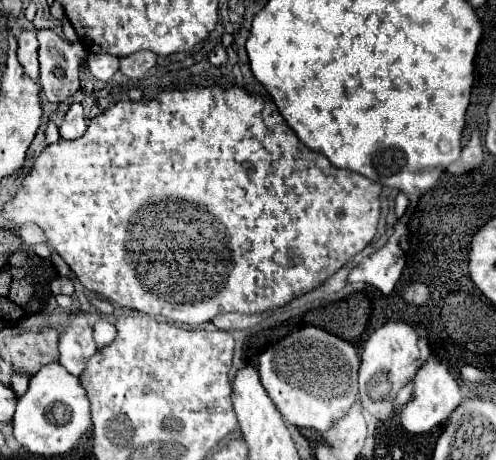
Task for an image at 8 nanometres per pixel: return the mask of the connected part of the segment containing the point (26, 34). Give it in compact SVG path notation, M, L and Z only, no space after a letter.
M22 31L18 37L18 61L24 67L24 73L38 81L38 41L34 39L34 31Z

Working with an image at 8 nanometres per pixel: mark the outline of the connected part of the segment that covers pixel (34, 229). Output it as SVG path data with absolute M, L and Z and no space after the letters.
M24 225L24 227L20 229L20 237L22 237L24 243L30 245L30 247L34 247L34 245L38 245L38 243L46 243L46 235L44 235L44 231L42 231L38 225Z

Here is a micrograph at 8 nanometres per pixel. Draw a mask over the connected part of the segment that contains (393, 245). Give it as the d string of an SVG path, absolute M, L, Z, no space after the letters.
M399 222L394 228L395 233L382 249L366 257L358 267L350 271L348 283L370 283L382 293L390 293L396 287L404 269L404 251L398 247L398 240L407 233L408 228Z

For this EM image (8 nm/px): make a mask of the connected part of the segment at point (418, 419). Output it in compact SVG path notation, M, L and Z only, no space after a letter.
M430 357L426 361L426 365L416 373L416 379L414 379L414 393L410 397L410 401L400 409L398 413L398 419L402 423L402 427L408 431L408 433L428 433L432 431L436 425L444 423L450 413L464 401L462 393L460 393L460 387L454 379L454 375L450 373L448 365L438 361L438 369L436 369L436 357Z

